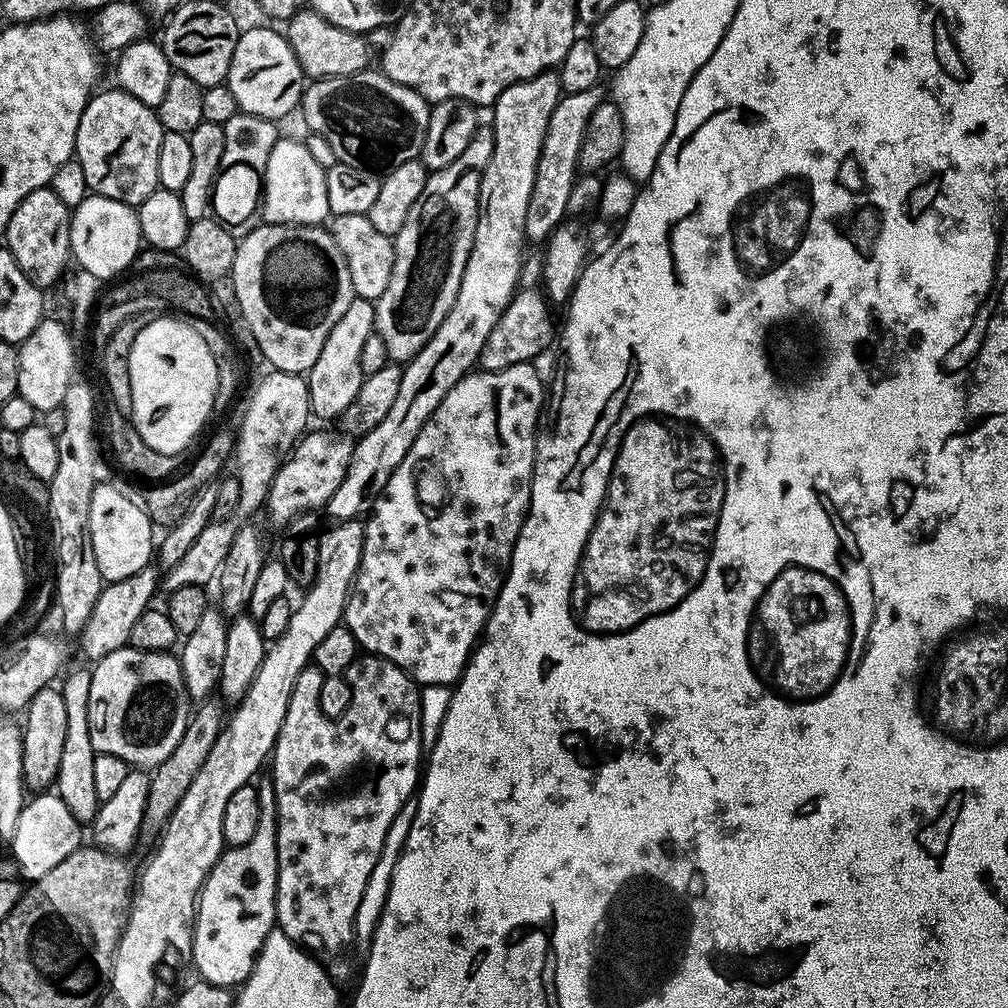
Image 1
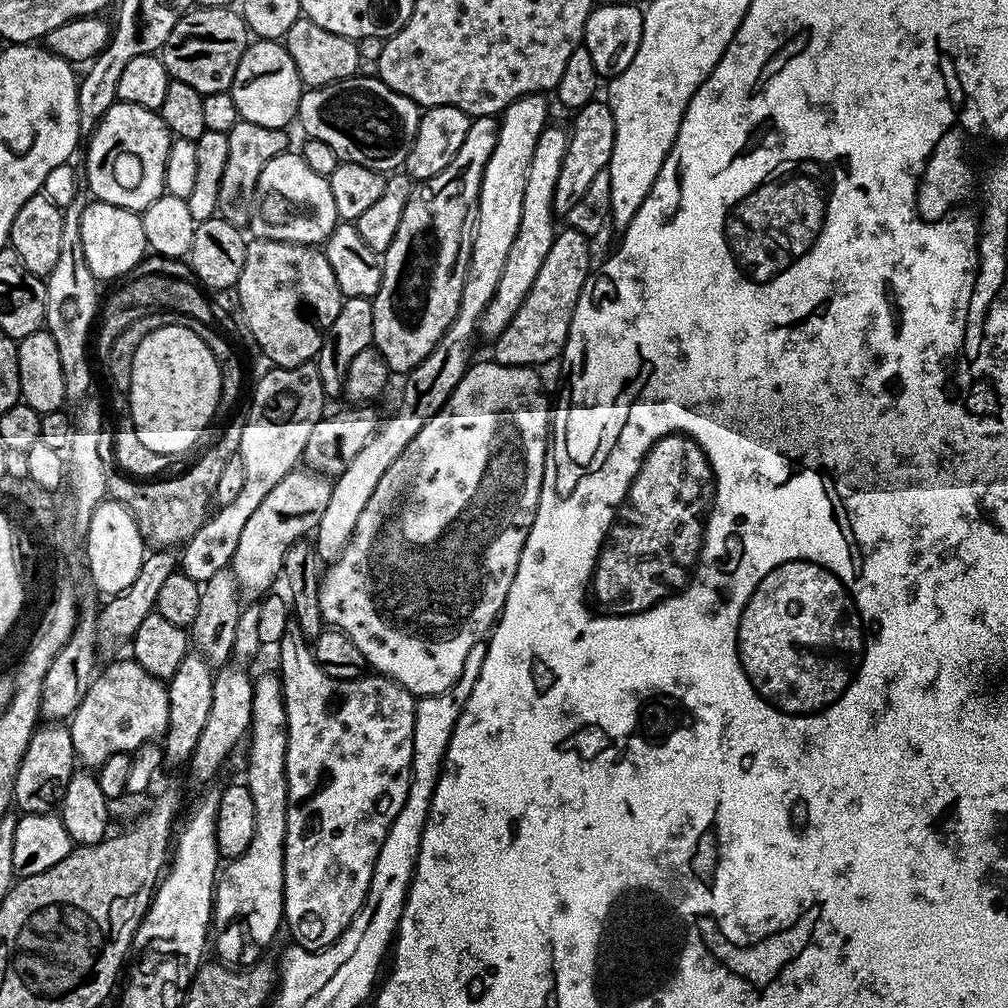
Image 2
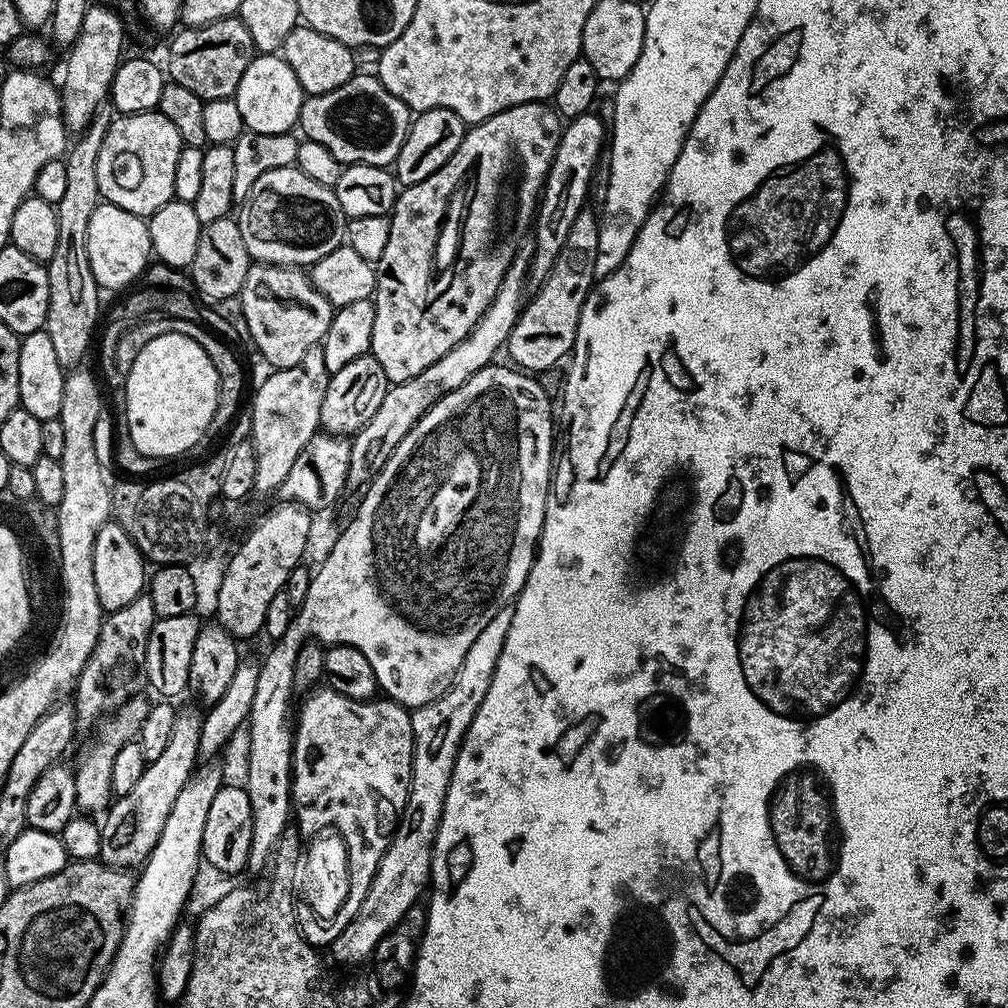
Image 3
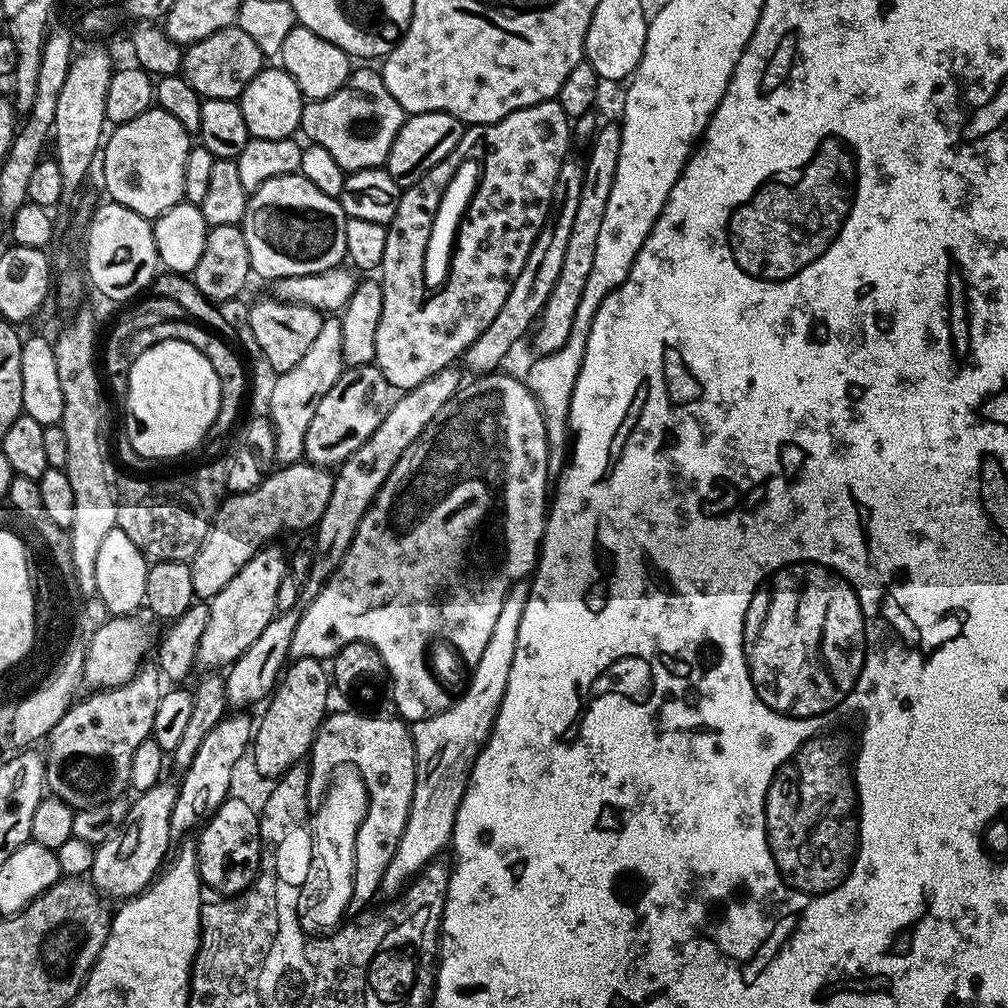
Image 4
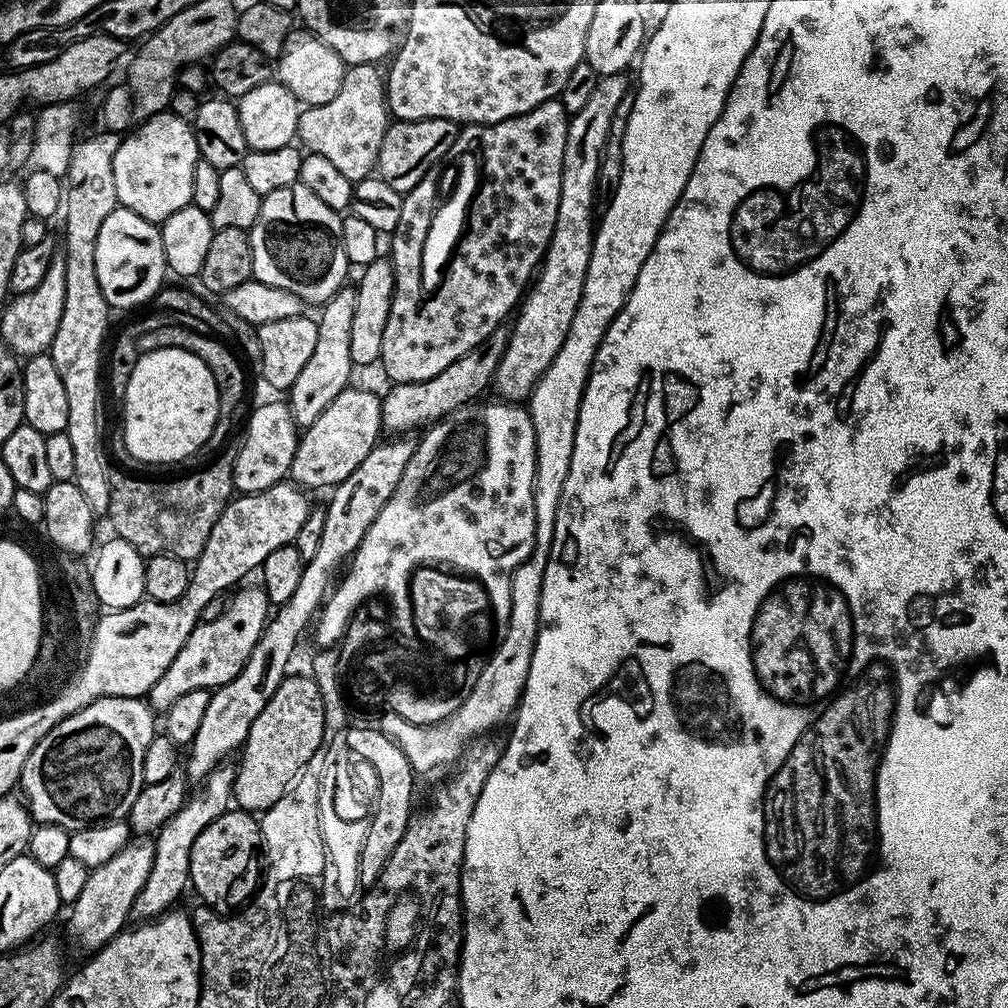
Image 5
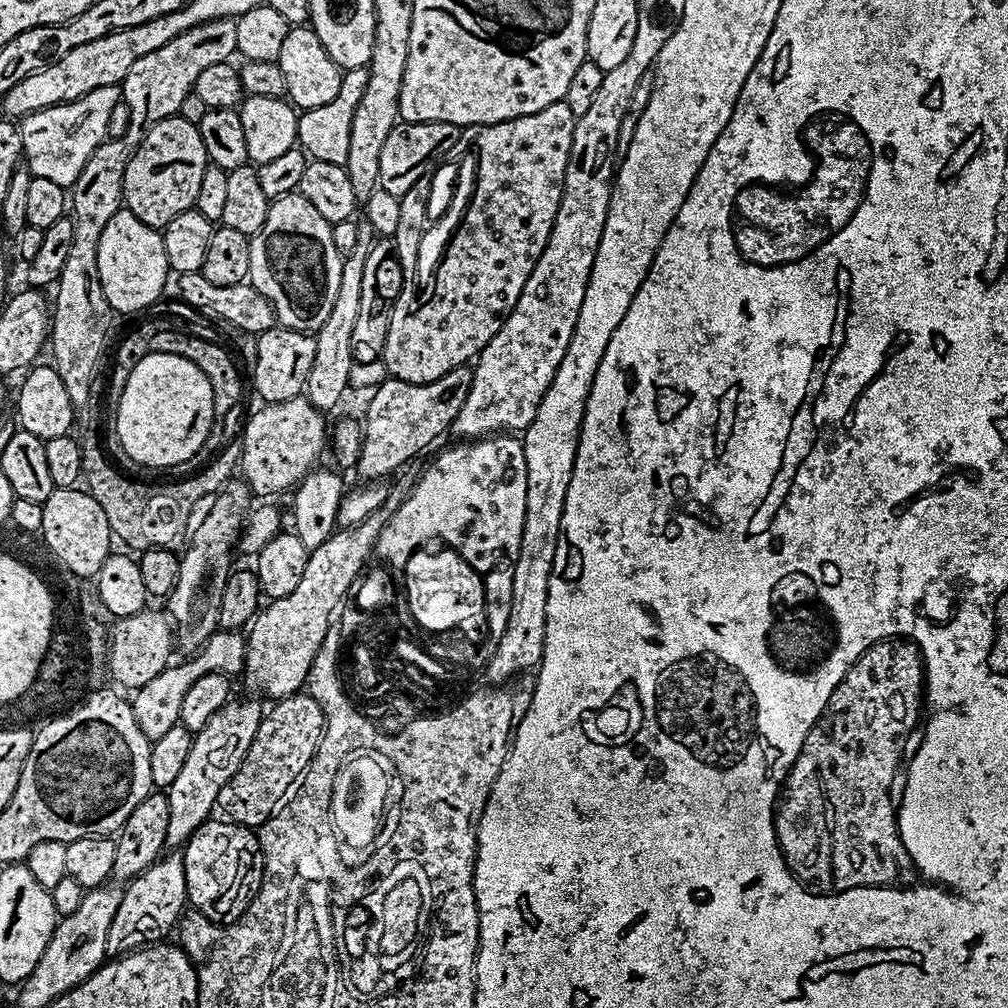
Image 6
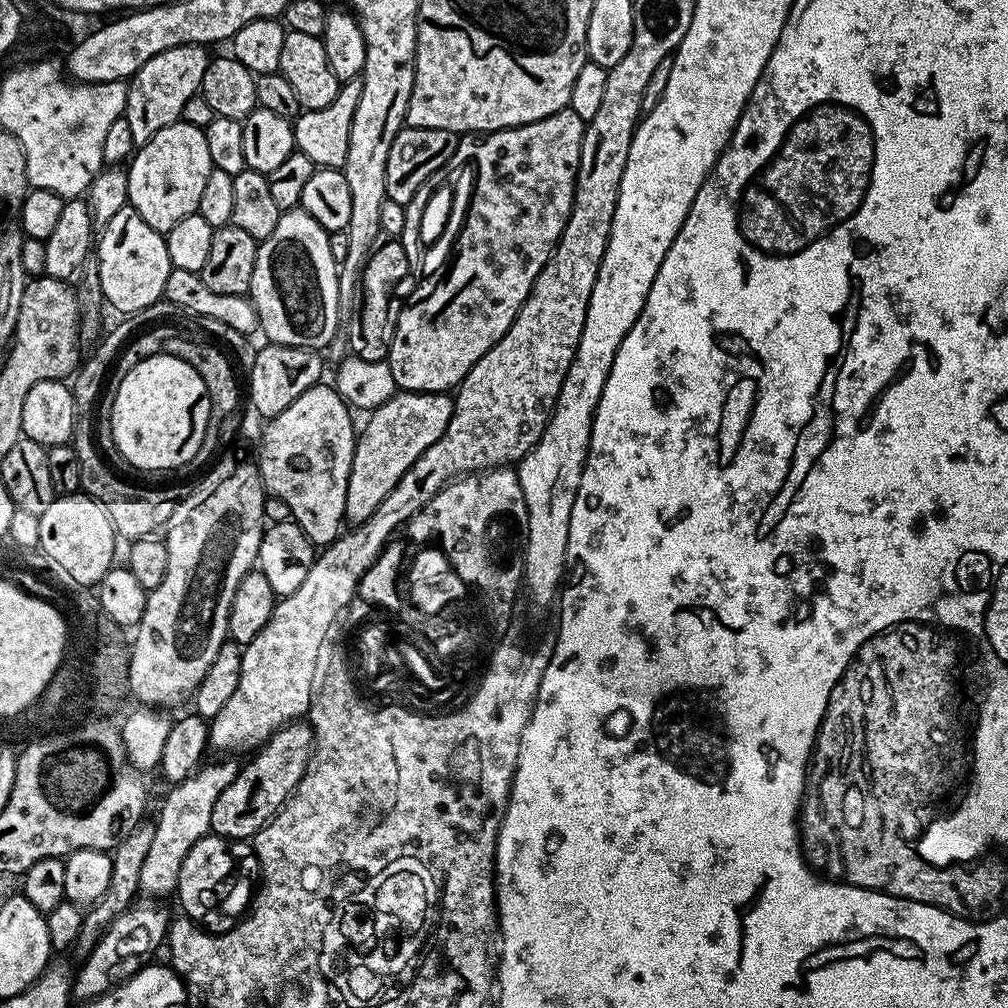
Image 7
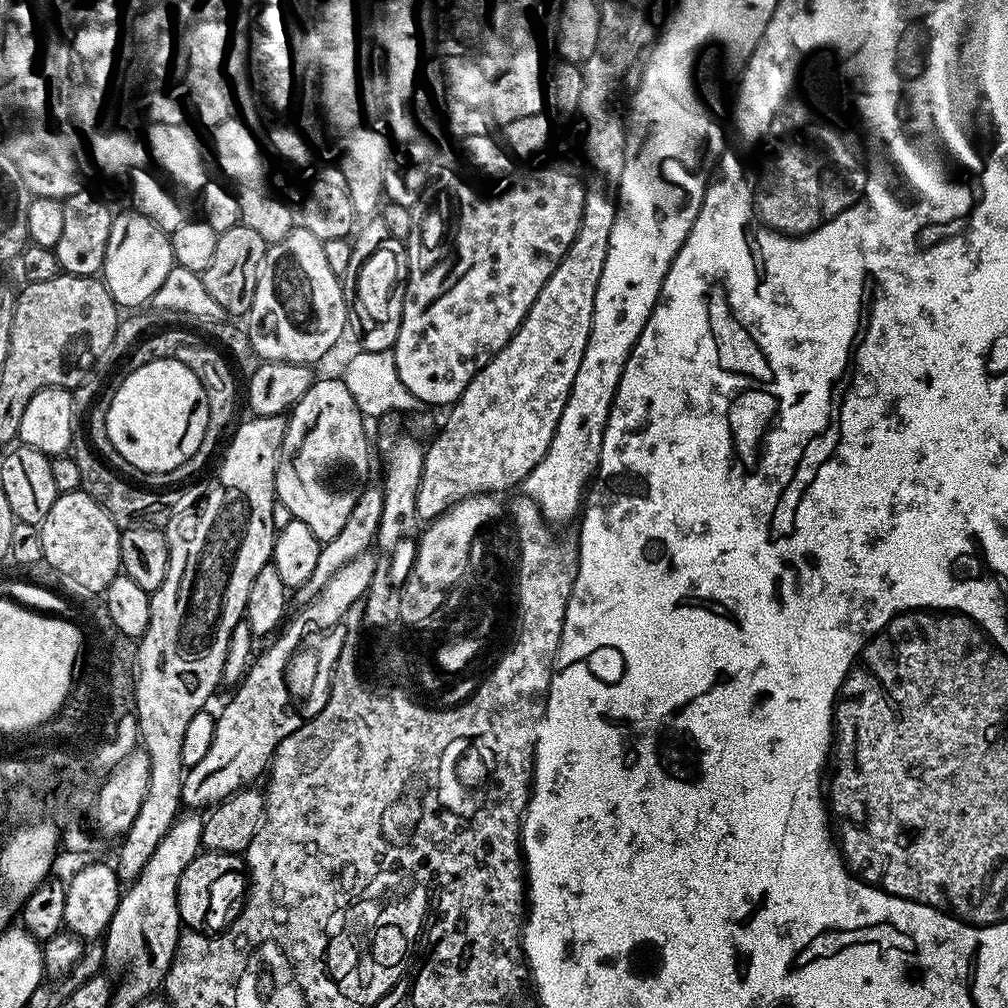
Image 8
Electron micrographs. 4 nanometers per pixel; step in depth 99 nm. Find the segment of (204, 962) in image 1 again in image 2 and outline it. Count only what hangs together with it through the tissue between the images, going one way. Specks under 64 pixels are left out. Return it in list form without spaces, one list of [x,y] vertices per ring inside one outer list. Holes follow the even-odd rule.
[[[275,671],[264,672],[261,674],[260,677],[257,675],[252,685],[252,689],[254,690],[254,698],[252,699],[252,726],[250,729],[250,735],[247,737],[246,740],[246,748],[248,744],[248,777],[246,777],[246,783],[248,789],[250,790],[250,798],[254,798],[254,818],[256,819],[256,821],[254,822],[254,838],[250,838],[250,846],[246,846],[246,850],[244,851],[244,853],[242,853],[240,856],[231,857],[231,859],[229,859],[227,863],[223,865],[222,871],[219,873],[216,882],[216,895],[213,896],[212,898],[212,927],[210,929],[210,944],[213,949],[216,947],[217,954],[221,956],[221,957],[220,956],[217,957],[219,957],[219,959],[223,961],[225,965],[228,966],[251,966],[257,963],[257,961],[259,961],[261,957],[263,957],[260,955],[263,954],[264,947],[266,947],[267,944],[270,943],[271,940],[275,938],[276,931],[278,931],[279,928],[281,931],[282,921],[284,918],[284,843],[286,842],[286,810],[288,809],[288,783],[286,782],[286,746],[288,745],[288,719],[286,718],[286,710],[284,709],[284,694],[280,687],[280,677],[279,675],[277,675]]]

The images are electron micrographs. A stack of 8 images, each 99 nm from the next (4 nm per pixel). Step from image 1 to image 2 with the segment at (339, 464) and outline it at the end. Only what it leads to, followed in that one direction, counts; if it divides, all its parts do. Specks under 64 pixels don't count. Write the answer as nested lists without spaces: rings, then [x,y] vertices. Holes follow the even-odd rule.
[[[297,466],[293,472],[286,474],[286,478],[282,478],[282,482],[278,482],[278,486],[274,486],[274,490],[270,490],[270,494],[266,494],[266,498],[262,498],[258,510],[250,514],[246,527],[238,537],[238,550],[234,550],[230,565],[245,597],[263,597],[271,589],[268,587],[276,579],[281,579],[287,551],[295,543],[315,533],[322,513],[330,503],[332,485],[333,481],[329,477],[321,476],[307,467]]]

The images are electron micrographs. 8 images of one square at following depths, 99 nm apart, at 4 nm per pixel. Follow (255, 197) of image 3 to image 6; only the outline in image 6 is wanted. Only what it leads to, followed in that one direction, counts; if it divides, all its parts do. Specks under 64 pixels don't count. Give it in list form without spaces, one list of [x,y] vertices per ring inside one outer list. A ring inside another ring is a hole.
[[[299,191],[269,203],[262,230],[250,240],[248,280],[274,306],[279,327],[315,334],[334,310],[343,265],[338,246],[334,246],[332,225]]]

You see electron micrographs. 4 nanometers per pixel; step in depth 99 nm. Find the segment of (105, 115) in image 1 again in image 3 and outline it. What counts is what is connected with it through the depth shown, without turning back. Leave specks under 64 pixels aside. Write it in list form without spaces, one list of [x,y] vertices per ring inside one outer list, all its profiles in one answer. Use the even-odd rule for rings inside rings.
[[[139,112],[138,114],[117,115],[106,130],[102,150],[98,150],[98,190],[107,203],[118,206],[135,216],[151,218],[162,206],[175,197],[174,174],[178,170],[178,158],[182,151],[178,129],[161,112]]]

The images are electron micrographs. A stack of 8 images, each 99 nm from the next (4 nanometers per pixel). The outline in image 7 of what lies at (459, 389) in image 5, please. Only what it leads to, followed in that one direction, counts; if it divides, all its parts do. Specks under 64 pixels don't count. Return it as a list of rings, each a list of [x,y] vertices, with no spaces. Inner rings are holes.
[[[397,391],[382,406],[371,409],[364,428],[359,429],[356,449],[350,466],[350,482],[346,486],[344,518],[349,525],[364,524],[378,506],[398,486],[402,474],[414,466],[414,462],[438,438],[444,436],[452,417],[454,400],[448,392]]]

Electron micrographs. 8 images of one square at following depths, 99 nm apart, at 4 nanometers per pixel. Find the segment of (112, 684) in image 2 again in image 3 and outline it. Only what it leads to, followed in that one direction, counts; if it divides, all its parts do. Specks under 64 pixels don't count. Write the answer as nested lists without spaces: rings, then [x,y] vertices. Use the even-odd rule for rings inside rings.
[[[129,698],[119,705],[111,714],[105,715],[91,731],[92,737],[80,748],[80,761],[74,764],[76,773],[76,806],[81,813],[103,813],[111,805],[114,797],[110,770],[114,766],[114,754],[122,750],[122,746],[133,743],[137,739],[142,722],[150,707],[149,701]]]

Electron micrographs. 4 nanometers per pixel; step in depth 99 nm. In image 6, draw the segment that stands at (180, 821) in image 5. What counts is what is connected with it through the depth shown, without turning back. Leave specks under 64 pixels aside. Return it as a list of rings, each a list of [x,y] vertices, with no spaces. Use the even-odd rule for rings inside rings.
[[[172,850],[161,855],[142,875],[127,881],[114,922],[110,922],[110,934],[106,934],[108,956],[123,956],[125,952],[135,952],[137,948],[167,941],[168,931],[179,925],[187,904],[184,858],[179,851]]]

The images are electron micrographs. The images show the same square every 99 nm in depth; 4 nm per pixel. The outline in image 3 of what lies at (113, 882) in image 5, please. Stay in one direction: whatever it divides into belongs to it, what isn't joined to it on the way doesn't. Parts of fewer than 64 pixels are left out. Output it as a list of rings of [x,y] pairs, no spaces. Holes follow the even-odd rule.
[[[181,707],[174,718],[174,730],[166,742],[166,750],[162,750],[158,758],[147,761],[142,778],[138,778],[130,794],[113,799],[100,824],[102,850],[99,859],[103,863],[111,868],[132,870],[148,859],[158,842],[158,834],[162,834],[162,826],[166,826],[166,818],[170,818],[170,809],[178,794],[182,794],[182,786],[186,786],[198,767],[201,719],[199,711]]]

